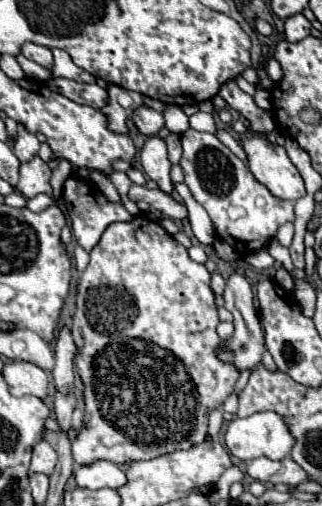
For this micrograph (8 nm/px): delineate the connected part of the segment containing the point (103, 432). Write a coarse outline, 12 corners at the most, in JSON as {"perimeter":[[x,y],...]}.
{"perimeter":[[113,222],[77,286],[79,466],[187,450],[241,376],[207,268]]}

